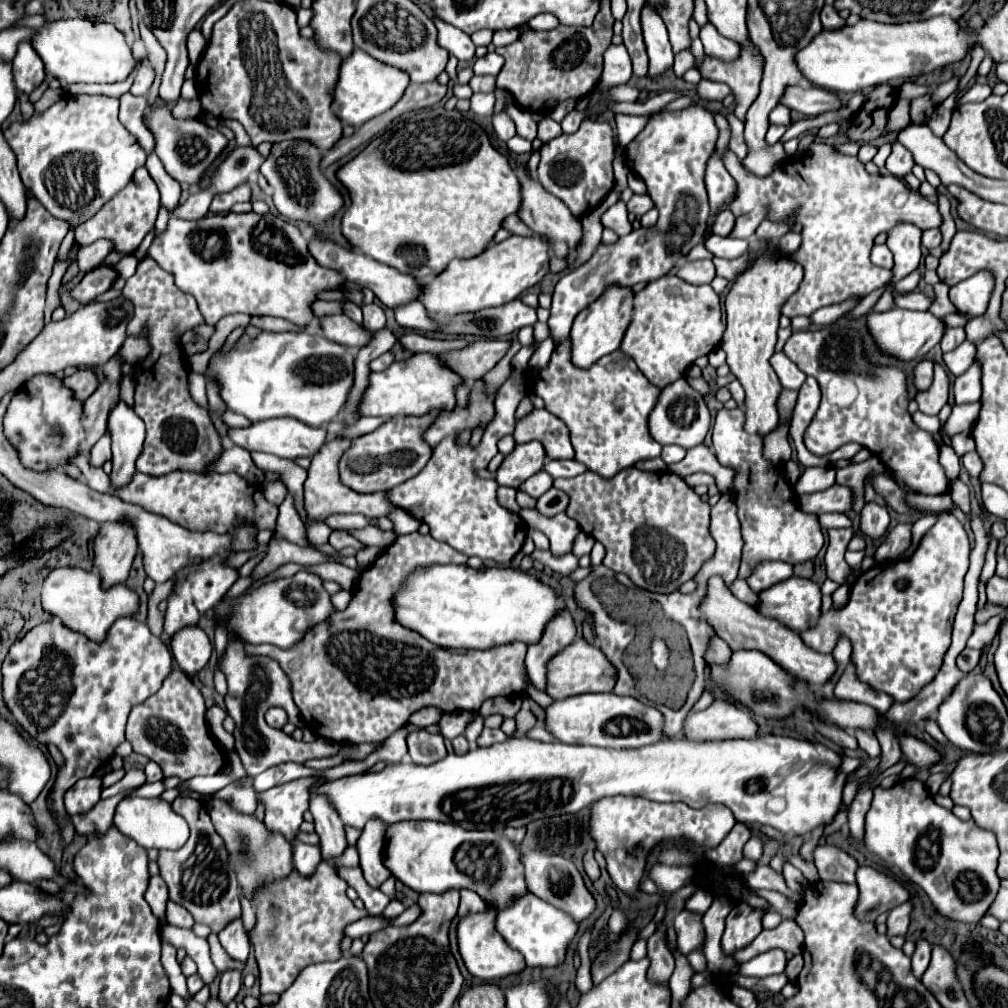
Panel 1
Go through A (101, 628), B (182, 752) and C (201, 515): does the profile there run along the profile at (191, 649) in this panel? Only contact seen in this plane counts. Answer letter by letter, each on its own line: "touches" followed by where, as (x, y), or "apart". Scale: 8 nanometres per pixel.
A: apart
B: touches (187, 674)
C: apart

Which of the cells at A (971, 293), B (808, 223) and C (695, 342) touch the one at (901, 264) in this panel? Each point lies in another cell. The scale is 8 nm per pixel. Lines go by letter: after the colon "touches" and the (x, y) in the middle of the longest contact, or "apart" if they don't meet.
A: apart
B: touches (907, 222)
C: apart

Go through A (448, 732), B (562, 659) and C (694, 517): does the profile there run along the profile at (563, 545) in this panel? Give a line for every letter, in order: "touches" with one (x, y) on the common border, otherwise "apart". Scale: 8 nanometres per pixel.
A: apart
B: apart
C: touches (574, 520)

